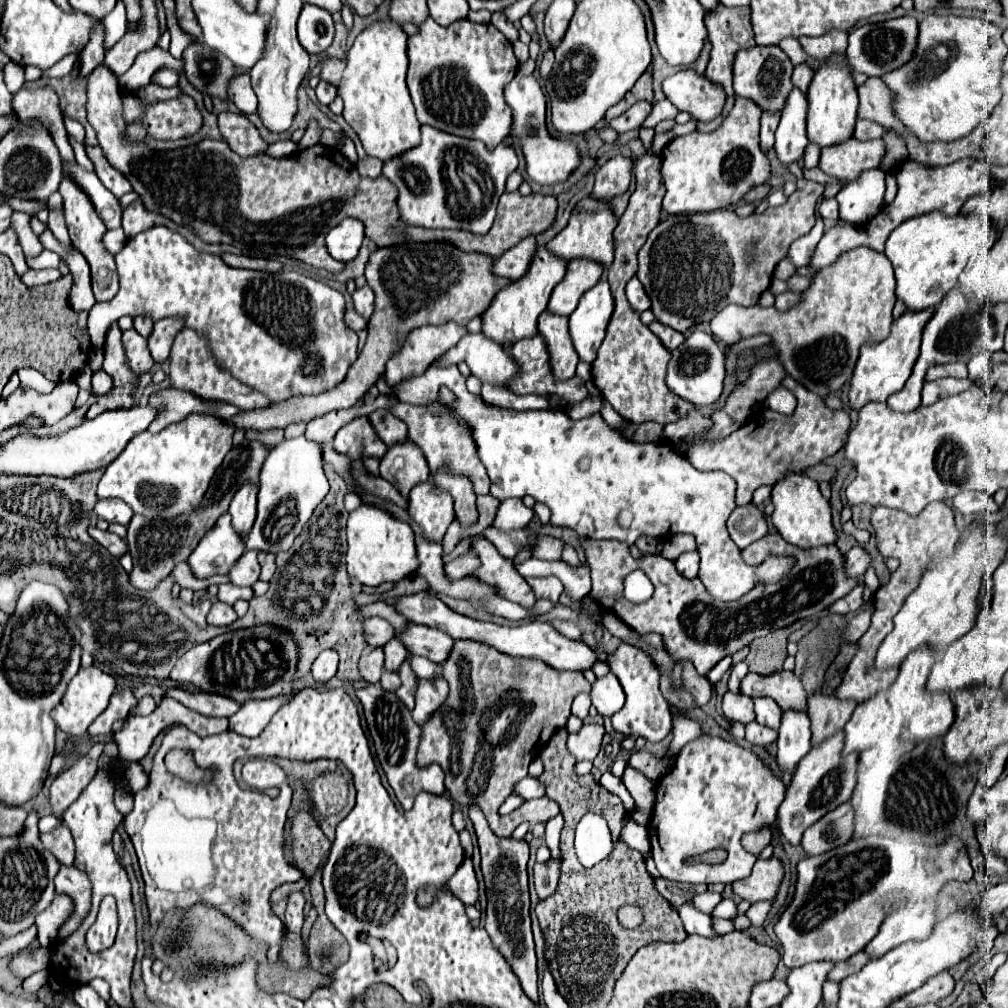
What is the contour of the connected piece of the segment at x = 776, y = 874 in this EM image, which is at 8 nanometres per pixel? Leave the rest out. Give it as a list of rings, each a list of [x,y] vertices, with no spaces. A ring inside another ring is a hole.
[[[771,856],[769,860],[759,858],[753,866],[751,876],[737,880],[731,886],[733,886],[733,892],[743,900],[749,900],[749,902],[773,900],[781,878],[783,878],[783,866],[775,856]]]

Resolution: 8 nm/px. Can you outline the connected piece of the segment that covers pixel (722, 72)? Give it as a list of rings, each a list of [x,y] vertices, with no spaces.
[[[719,4],[715,10],[705,14],[705,26],[707,26],[709,42],[713,44],[711,60],[705,70],[705,76],[713,82],[719,82],[725,88],[727,96],[733,96],[733,86],[731,86],[733,56],[737,50],[749,48],[755,44],[755,34],[753,34],[753,26],[751,26],[751,12],[749,12],[749,8],[729,8],[729,6]]]

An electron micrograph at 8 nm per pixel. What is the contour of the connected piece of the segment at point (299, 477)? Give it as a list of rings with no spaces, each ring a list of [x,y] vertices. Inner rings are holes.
[[[305,436],[297,438],[283,438],[267,456],[263,468],[261,468],[261,482],[259,482],[259,502],[257,502],[257,520],[253,526],[253,532],[247,540],[247,550],[267,550],[267,552],[283,552],[289,550],[293,540],[299,536],[301,528],[305,522],[311,518],[315,506],[327,496],[329,492],[329,482],[323,472],[323,452],[319,442],[311,442]],[[283,498],[295,498],[297,500],[297,524],[293,532],[283,536],[279,542],[269,542],[263,534],[263,526],[273,512],[273,508],[283,500]]]

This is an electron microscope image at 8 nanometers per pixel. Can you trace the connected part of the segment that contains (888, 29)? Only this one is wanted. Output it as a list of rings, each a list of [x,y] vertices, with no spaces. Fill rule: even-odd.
[[[911,14],[893,18],[887,22],[879,22],[879,24],[865,24],[851,30],[847,56],[855,72],[863,72],[867,76],[883,76],[887,72],[893,72],[905,66],[915,56],[917,38],[919,38],[919,22]]]

